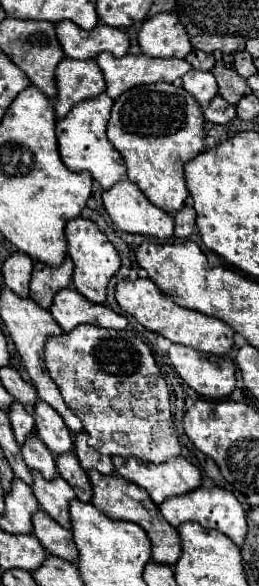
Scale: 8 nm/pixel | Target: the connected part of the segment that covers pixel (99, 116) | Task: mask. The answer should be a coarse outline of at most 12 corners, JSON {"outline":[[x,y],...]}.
{"outline":[[112,99],[76,105],[56,125],[58,151],[74,173],[104,191],[126,175],[106,137]]}

